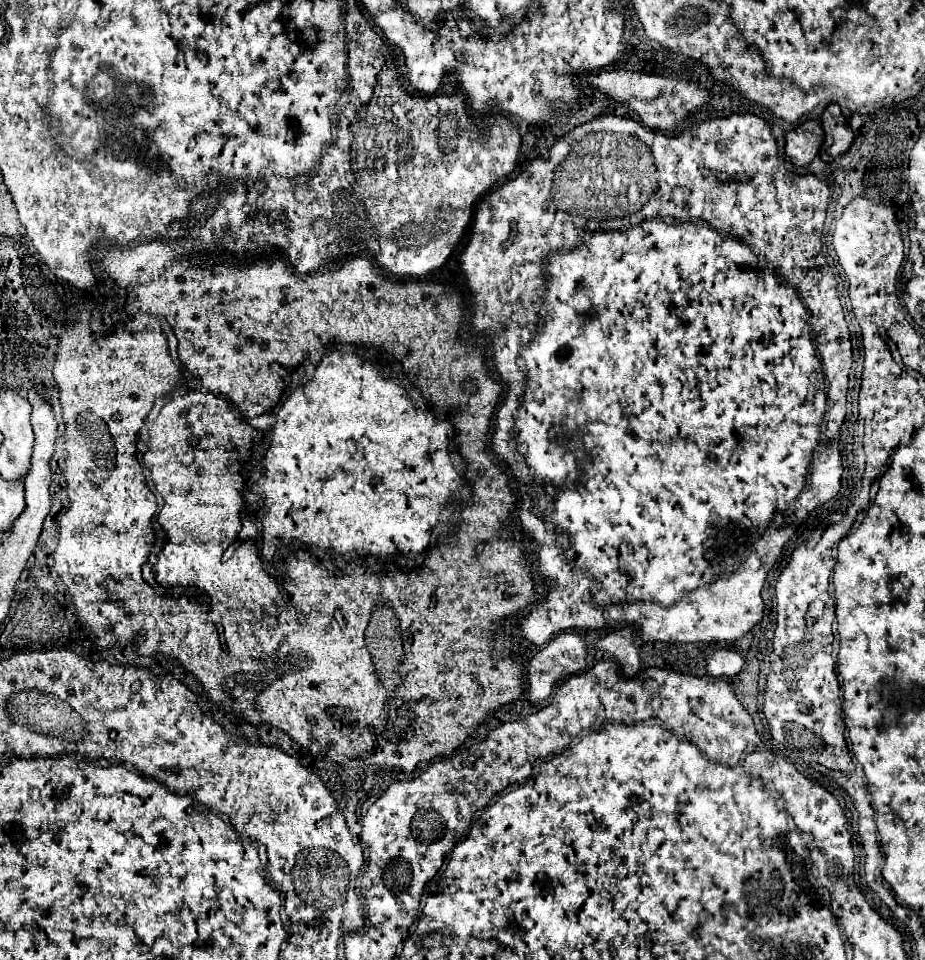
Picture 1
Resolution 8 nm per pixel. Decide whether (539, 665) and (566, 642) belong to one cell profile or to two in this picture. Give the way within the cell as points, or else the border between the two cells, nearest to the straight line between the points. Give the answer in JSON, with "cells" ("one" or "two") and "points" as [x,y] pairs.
{"cells":"one","points":[[556,646]]}

